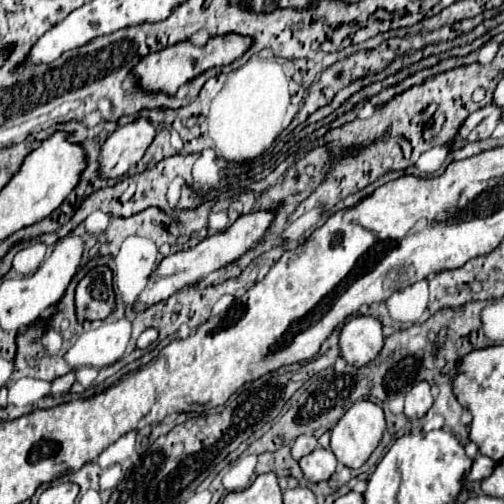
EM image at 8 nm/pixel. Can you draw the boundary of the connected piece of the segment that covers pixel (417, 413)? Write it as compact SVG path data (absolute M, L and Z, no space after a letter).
M419 382L405 396L405 416L409 420L419 420L419 418L423 418L427 414L431 404L433 404L433 396L429 392L429 384Z

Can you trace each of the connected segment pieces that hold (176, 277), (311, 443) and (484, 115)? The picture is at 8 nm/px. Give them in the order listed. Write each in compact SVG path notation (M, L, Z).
M259 210L259 212L245 214L231 228L227 228L225 232L219 232L219 234L207 238L207 240L203 240L199 246L163 258L159 262L159 266L153 270L153 274L149 276L149 282L147 282L145 290L135 298L133 312L143 312L143 310L147 310L149 306L153 306L153 304L157 304L161 300L167 300L169 296L173 296L181 288L187 288L187 286L195 284L197 280L201 280L203 276L207 276L207 274L219 270L219 268L231 264L233 260L241 258L255 242L259 242L263 238L263 234L271 226L273 218L275 218L273 210Z
M299 436L295 444L291 446L291 454L295 460L301 460L305 454L313 452L317 448L317 438L315 436Z
M487 104L485 108L477 110L467 118L467 122L459 128L459 134L455 136L453 144L459 144L461 140L467 140L467 142L485 140L493 134L499 122L501 122L501 108L495 104Z

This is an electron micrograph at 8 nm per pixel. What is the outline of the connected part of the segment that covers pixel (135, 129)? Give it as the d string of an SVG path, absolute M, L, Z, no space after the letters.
M139 118L115 130L101 146L99 176L101 178L123 176L131 166L135 166L143 158L153 138L155 138L155 126L145 118Z

